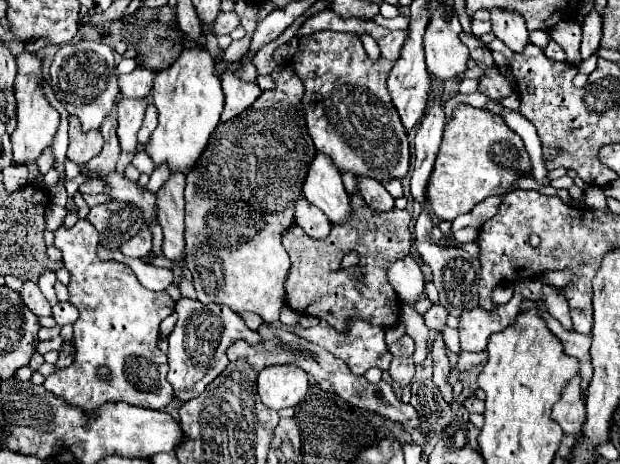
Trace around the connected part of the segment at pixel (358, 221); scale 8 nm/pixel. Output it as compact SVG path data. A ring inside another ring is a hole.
M361 207L355 211L355 215L349 221L343 223L333 223L331 225L331 233L325 241L317 241L313 237L309 237L301 227L291 225L285 233L283 233L283 247L289 253L291 259L291 269L289 275L285 279L285 303L301 313L301 315L313 315L319 319L325 319L331 327L335 329L345 329L347 325L347 317L361 317L373 325L381 325L381 327L391 327L399 321L401 315L401 305L397 301L397 293L393 291L393 287L387 283L387 267L391 261L397 261L405 255L409 255L411 251L411 233L409 233L409 221L411 221L411 213L409 211L401 211L401 209L391 209L391 211L375 211L371 207ZM355 251L359 255L359 267L357 271L351 273L351 269L345 269L341 265L341 259L349 253ZM361 273L361 285L351 285L351 277Z

